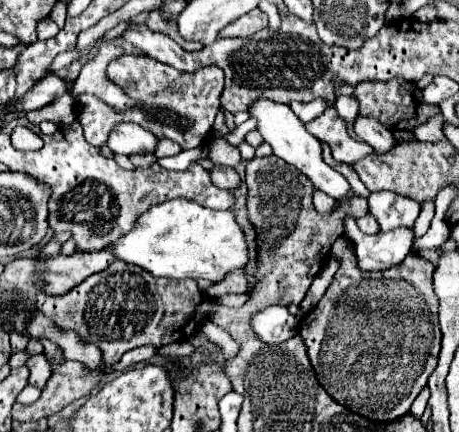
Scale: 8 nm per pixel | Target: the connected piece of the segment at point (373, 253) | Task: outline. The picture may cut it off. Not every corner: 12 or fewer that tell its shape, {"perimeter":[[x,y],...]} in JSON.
{"perimeter":[[353,217],[345,237],[355,243],[359,267],[399,265],[413,247],[413,229],[363,235]]}

